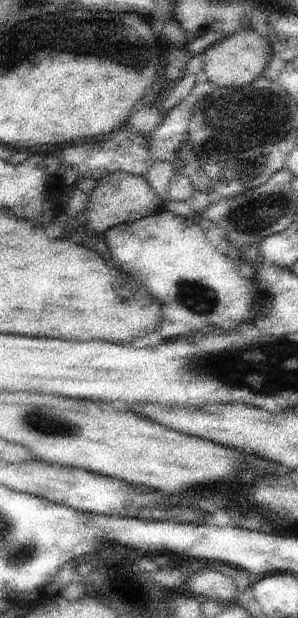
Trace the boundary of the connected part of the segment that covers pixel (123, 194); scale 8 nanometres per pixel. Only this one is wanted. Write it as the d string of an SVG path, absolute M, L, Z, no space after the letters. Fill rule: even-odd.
M111 172L97 181L96 187L89 195L88 221L85 227L96 237L103 235L111 227L123 223L134 223L158 211L164 203L163 199L150 187L146 177L128 172Z

